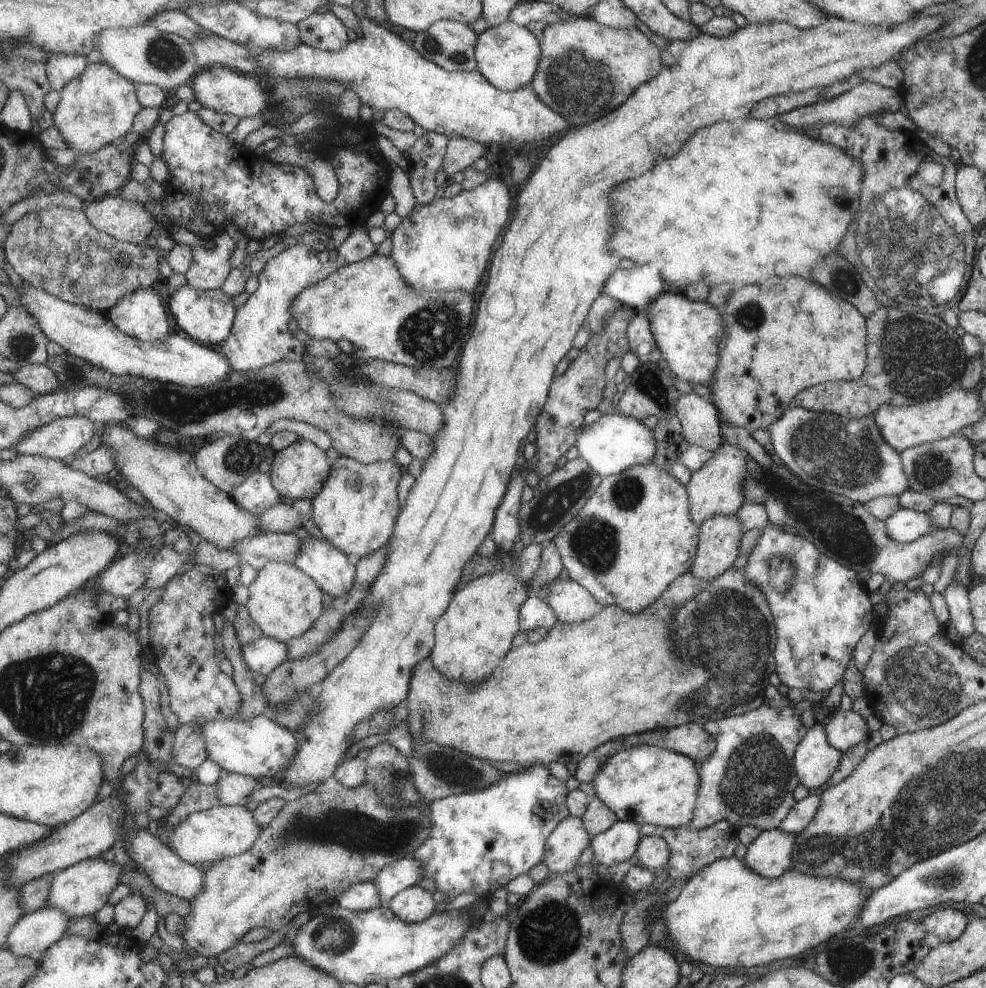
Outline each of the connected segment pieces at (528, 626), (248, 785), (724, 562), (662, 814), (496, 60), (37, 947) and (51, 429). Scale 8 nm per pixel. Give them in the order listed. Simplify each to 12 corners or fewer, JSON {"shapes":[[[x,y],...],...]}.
{"shapes":[[[529,594],[518,610],[525,632],[551,628],[557,622],[551,607]],[[225,772],[217,780],[220,804],[245,804],[265,781]],[[735,514],[699,528],[689,572],[713,579],[737,558],[743,530]],[[617,751],[593,796],[622,821],[683,827],[700,780],[687,755]],[[506,20],[478,35],[477,69],[502,91],[529,86],[540,40]],[[47,906],[27,913],[6,948],[41,960],[65,936],[70,914]],[[59,417],[14,445],[68,460],[95,436],[85,417]]]}

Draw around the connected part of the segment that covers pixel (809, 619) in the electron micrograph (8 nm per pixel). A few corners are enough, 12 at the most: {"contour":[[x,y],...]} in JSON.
{"contour":[[760,528],[774,686],[827,692],[873,608],[855,571]]}

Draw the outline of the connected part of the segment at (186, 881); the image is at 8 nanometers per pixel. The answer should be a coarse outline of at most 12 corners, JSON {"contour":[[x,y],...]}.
{"contour":[[148,830],[129,855],[156,887],[194,901],[206,873]]}

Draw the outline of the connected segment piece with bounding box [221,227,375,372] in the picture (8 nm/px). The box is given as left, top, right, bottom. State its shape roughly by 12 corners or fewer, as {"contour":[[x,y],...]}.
{"contour":[[352,227],[334,262],[298,240],[263,264],[222,351],[233,370],[299,361],[295,295],[374,253]]}

